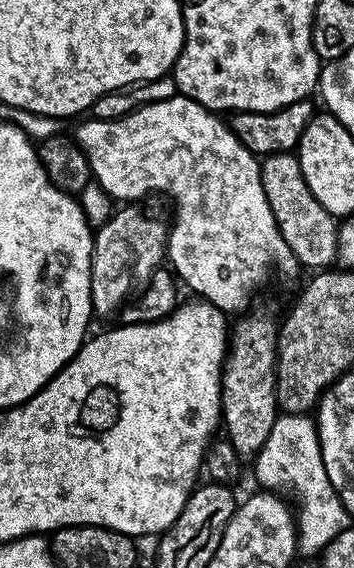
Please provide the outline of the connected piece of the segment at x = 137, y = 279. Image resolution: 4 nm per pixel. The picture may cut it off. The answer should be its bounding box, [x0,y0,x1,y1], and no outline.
[91,206,169,317]

